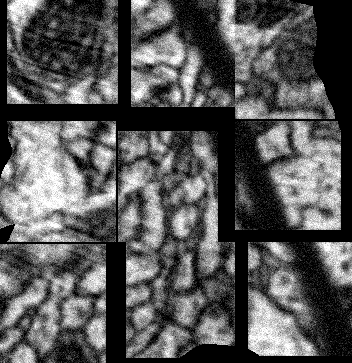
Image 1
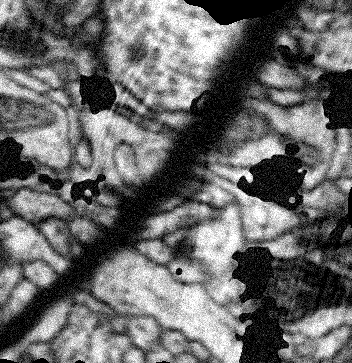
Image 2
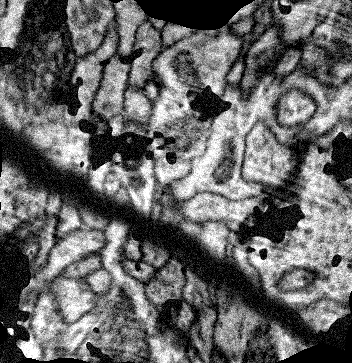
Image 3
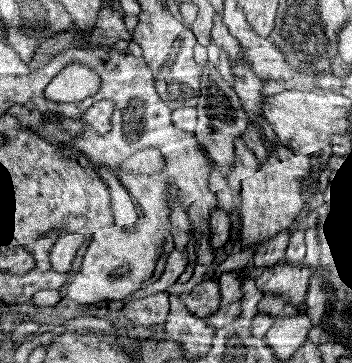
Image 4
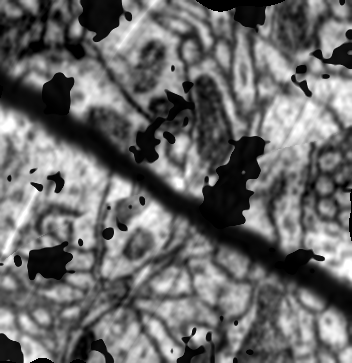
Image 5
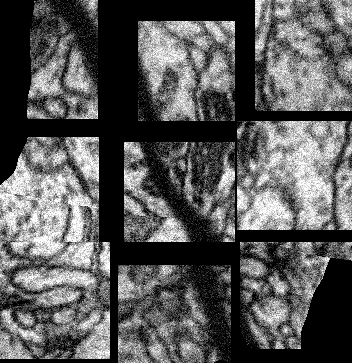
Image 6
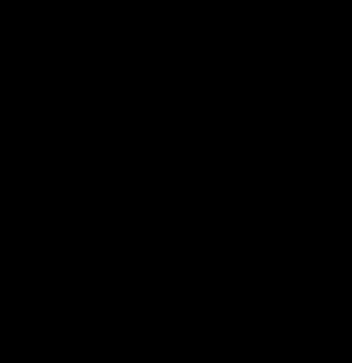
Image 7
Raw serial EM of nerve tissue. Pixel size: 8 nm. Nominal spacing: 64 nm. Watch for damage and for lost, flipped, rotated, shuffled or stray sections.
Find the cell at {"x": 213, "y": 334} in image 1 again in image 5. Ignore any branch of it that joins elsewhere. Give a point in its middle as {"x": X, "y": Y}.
{"x": 231, "y": 299}

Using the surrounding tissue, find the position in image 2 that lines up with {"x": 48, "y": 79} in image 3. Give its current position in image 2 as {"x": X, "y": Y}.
{"x": 284, "y": 286}

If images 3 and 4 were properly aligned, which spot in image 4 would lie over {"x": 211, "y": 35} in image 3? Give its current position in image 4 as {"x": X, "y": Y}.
{"x": 157, "y": 20}

